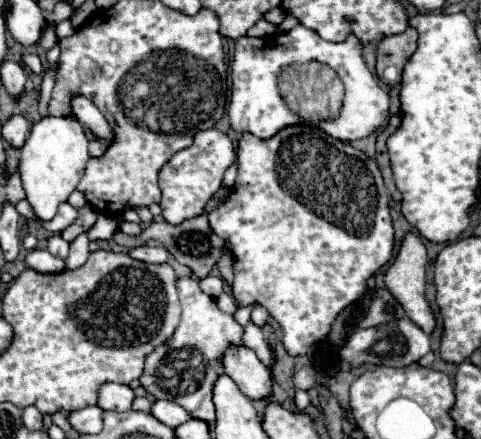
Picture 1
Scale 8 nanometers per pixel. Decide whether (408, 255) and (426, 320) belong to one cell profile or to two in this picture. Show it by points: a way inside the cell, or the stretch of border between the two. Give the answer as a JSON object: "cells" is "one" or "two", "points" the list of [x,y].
{"cells":"one","points":[[409,291]]}

